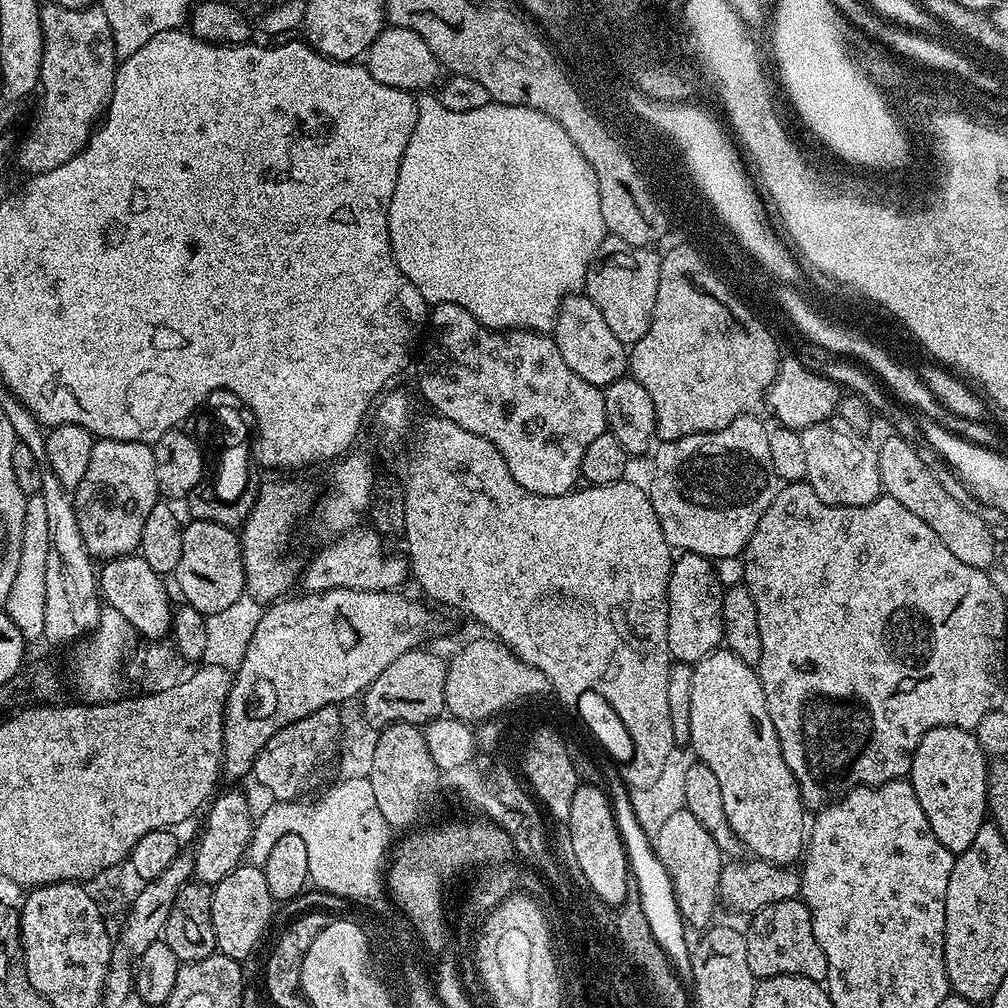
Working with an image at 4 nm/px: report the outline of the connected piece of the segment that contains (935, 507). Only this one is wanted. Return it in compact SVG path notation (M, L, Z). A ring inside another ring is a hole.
M888 434L878 444L878 474L883 495L892 496L910 514L918 514L938 538L946 545L946 550L958 558L958 562L966 562L966 566L974 566L985 570L991 569L998 560L998 543L991 537L989 521L983 520L976 512L971 512L960 500L955 500L948 493L948 488L928 469L928 464L916 453L917 445L904 440L901 436Z

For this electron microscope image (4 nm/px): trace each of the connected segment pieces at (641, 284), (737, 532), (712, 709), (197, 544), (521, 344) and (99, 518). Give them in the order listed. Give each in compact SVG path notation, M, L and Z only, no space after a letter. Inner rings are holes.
M609 235L600 243L594 257L595 263L584 276L583 291L590 302L598 306L602 318L606 318L610 334L626 346L637 344L642 334L650 330L660 277L660 256L652 251L651 247L630 246L630 242L622 242L622 238Z
M752 414L740 416L733 424L719 428L717 432L699 432L659 445L661 448L656 452L656 465L652 468L650 495L654 514L660 520L669 548L681 553L696 552L709 558L739 557L743 553L766 506L770 506L778 491L778 477L770 462L769 429L763 428L756 418Z
M727 650L711 652L695 665L694 690L690 694L690 734L690 748L696 751L695 759L710 766L718 777L726 818L741 845L745 849L748 847L753 857L777 866L791 865L796 859L799 861L806 844L806 805L800 798L800 787L796 785L790 766L786 766L786 758L782 758L778 734L774 722L770 722L760 677L753 665L740 663L735 654Z
M189 519L184 524L182 558L178 558L174 579L186 603L205 618L233 606L246 592L237 533L218 522Z
M437 304L431 309L426 321L426 335L424 340L424 353L420 356L420 392L428 399L433 413L444 416L450 422L462 426L470 434L478 434L483 440L487 440L500 451L500 454L514 482L522 486L526 491L536 496L566 496L577 487L581 479L580 467L582 466L582 454L586 454L586 446L594 442L608 427L606 410L604 409L604 393L590 382L578 378L570 366L566 366L566 358L558 350L555 339L551 335L531 330L497 330L487 328L482 322L478 322L462 306L457 304Z
M107 438L93 443L86 474L82 474L82 482L78 482L72 496L82 542L92 557L115 558L135 553L140 546L142 525L157 502L156 467L149 445Z

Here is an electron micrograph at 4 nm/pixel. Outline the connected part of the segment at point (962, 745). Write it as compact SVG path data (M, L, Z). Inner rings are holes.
M935 728L926 733L912 754L912 789L930 822L930 830L953 854L965 852L986 822L988 770L975 735L962 728Z

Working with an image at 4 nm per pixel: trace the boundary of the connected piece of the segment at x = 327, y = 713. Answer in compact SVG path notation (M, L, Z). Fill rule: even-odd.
M335 704L326 706L298 722L286 725L270 738L270 742L266 742L266 746L262 746L251 775L272 791L277 801L295 801L299 792L311 786L316 771L331 754L332 743L340 732L340 711Z

